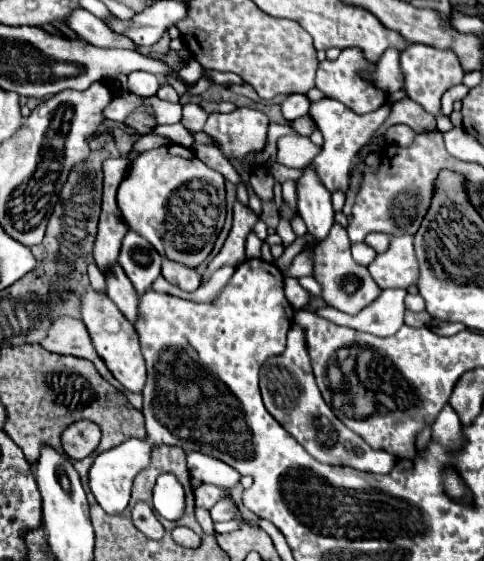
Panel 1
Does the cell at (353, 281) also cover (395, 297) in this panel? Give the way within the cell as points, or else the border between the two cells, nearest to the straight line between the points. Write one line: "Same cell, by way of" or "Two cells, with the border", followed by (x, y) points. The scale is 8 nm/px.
Two cells, with the border (327, 305), (343, 311), (345, 314), (355, 315), (370, 303), (373, 303), (374, 299), (381, 293), (381, 290)

